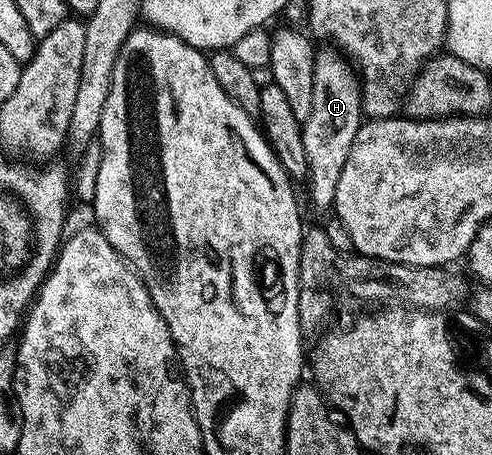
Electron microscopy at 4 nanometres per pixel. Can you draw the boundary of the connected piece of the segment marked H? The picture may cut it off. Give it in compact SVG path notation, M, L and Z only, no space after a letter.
M330 52L315 53L312 112L308 112L308 120L301 123L310 182L310 202L316 209L327 211L333 207L336 184L340 184L340 172L344 172L344 160L348 160L356 132L364 121L362 90L357 75L339 55L336 56Z

